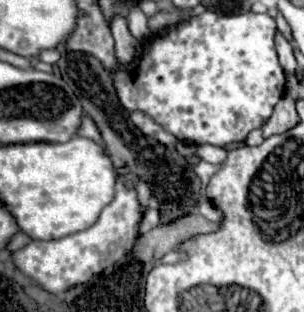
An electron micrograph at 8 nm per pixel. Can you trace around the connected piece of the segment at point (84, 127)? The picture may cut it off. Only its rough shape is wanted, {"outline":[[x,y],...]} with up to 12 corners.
{"outline":[[87,114],[81,116],[77,136],[91,138],[103,146],[99,128]]}

